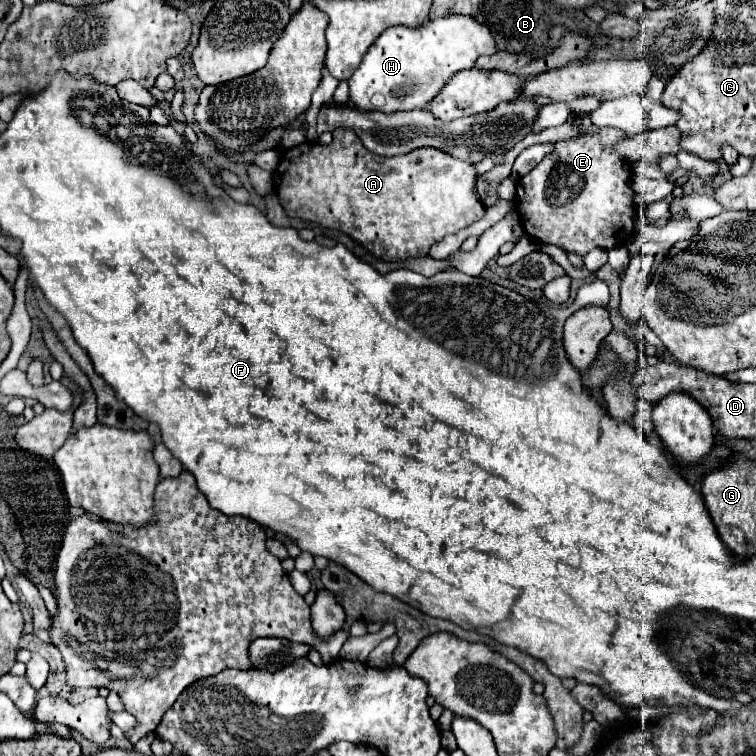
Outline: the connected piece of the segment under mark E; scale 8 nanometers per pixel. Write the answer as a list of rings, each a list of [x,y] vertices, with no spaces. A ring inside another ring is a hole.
[[[583,114],[575,118],[575,124],[581,124],[587,128],[585,136],[557,142],[555,150],[545,156],[535,170],[531,170],[527,176],[519,178],[517,182],[517,198],[515,208],[521,216],[521,224],[525,232],[535,238],[541,244],[555,244],[565,252],[577,252],[579,256],[585,256],[593,248],[615,248],[625,242],[625,238],[633,232],[633,188],[631,188],[631,172],[623,158],[619,158],[611,146],[625,138],[619,128],[595,128],[589,120],[589,114]]]

